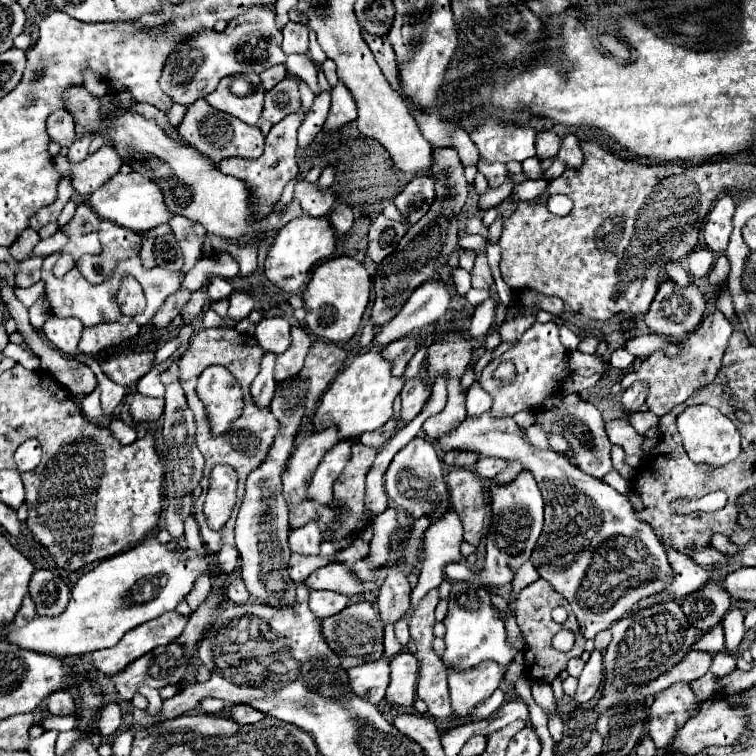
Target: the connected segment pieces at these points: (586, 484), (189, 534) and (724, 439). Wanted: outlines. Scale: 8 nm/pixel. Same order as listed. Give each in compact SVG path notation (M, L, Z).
M490 411L480 417L468 417L460 423L460 427L456 427L456 431L440 437L438 443L442 451L474 451L484 457L492 455L502 457L506 461L516 459L522 463L524 469L532 471L546 501L546 521L530 561L538 569L538 575L546 579L552 585L552 589L558 591L572 605L584 639L594 639L596 633L608 629L614 621L622 619L632 609L632 605L650 597L656 591L662 591L664 583L672 579L670 563L666 559L662 543L654 535L652 527L648 527L648 523L636 519L636 513L628 497L618 493L604 481L586 475L576 465L572 465L564 455L554 453L550 449L536 449L512 417L494 417Z
M189 515L185 520L184 534L187 546L190 550L201 551L204 548L198 524L192 515Z
M710 405L686 407L678 415L676 425L678 425L678 431L682 435L684 449L694 463L710 463L714 467L722 467L724 463L734 461L740 453L740 433L738 433L738 429L716 407L710 407Z

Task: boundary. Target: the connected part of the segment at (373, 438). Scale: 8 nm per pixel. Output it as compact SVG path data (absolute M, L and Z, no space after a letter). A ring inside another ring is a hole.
M390 419L390 421L384 423L382 427L364 433L364 435L360 437L360 443L366 443L368 447L376 447L376 449L378 449L378 447L382 447L394 433L396 433L396 421Z

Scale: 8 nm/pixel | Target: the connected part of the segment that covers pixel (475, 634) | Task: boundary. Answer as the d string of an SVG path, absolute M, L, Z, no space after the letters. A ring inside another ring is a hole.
M456 581L452 583L452 591L448 597L448 615L444 619L446 625L446 653L442 657L446 667L474 667L486 659L492 659L500 665L508 665L518 655L516 649L512 649L506 643L506 629L504 629L506 615L500 615L500 611L492 605L490 593L484 587L478 587L468 581Z

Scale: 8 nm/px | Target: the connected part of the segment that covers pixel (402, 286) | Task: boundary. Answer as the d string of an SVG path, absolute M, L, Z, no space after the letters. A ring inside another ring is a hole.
M434 147L432 177L436 181L436 199L430 211L408 229L394 255L390 255L388 259L384 259L384 263L378 265L374 277L376 301L372 307L372 321L376 323L376 327L384 325L384 321L388 323L404 307L412 291L432 279L432 273L436 273L446 263L446 257L454 249L458 249L458 253L462 251L458 247L454 223L462 213L462 207L468 197L468 181L464 177L464 165L460 163L460 157L452 147Z

